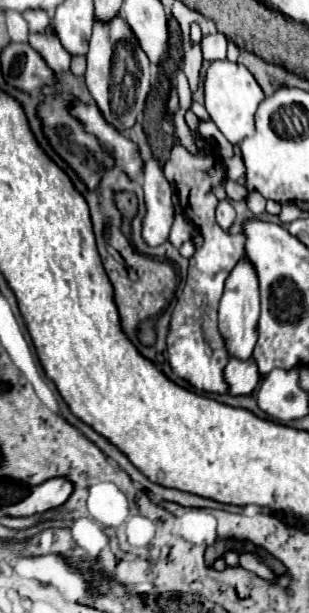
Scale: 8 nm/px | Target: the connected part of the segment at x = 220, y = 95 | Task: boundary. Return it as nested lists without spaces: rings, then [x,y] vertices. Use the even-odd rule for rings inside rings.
[[[215,60],[209,66],[207,76],[205,76],[205,108],[211,120],[215,122],[215,126],[233,146],[241,144],[241,140],[245,140],[247,136],[255,132],[253,116],[263,98],[265,94],[261,86],[257,84],[257,80],[251,76],[251,72],[243,64],[229,62],[229,60]]]

